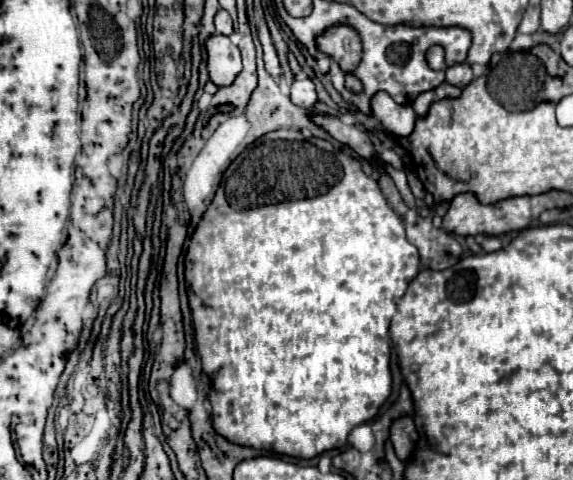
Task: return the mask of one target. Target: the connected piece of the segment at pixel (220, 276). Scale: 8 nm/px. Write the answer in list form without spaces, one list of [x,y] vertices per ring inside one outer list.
[[[291,127],[271,131],[259,137],[255,143],[247,145],[227,167],[227,171],[223,173],[223,181],[215,193],[213,205],[207,207],[203,219],[191,235],[185,255],[185,289],[193,315],[195,345],[201,357],[201,367],[203,373],[207,373],[207,377],[211,379],[207,401],[211,403],[213,429],[221,437],[237,445],[297,459],[311,459],[315,455],[321,455],[323,451],[343,447],[351,429],[373,419],[379,407],[389,397],[389,319],[395,313],[397,299],[403,297],[407,283],[419,271],[419,251],[407,241],[403,221],[397,217],[391,205],[385,203],[377,181],[361,171],[361,163],[355,157],[343,155],[325,139],[307,139],[297,135],[303,133]]]

